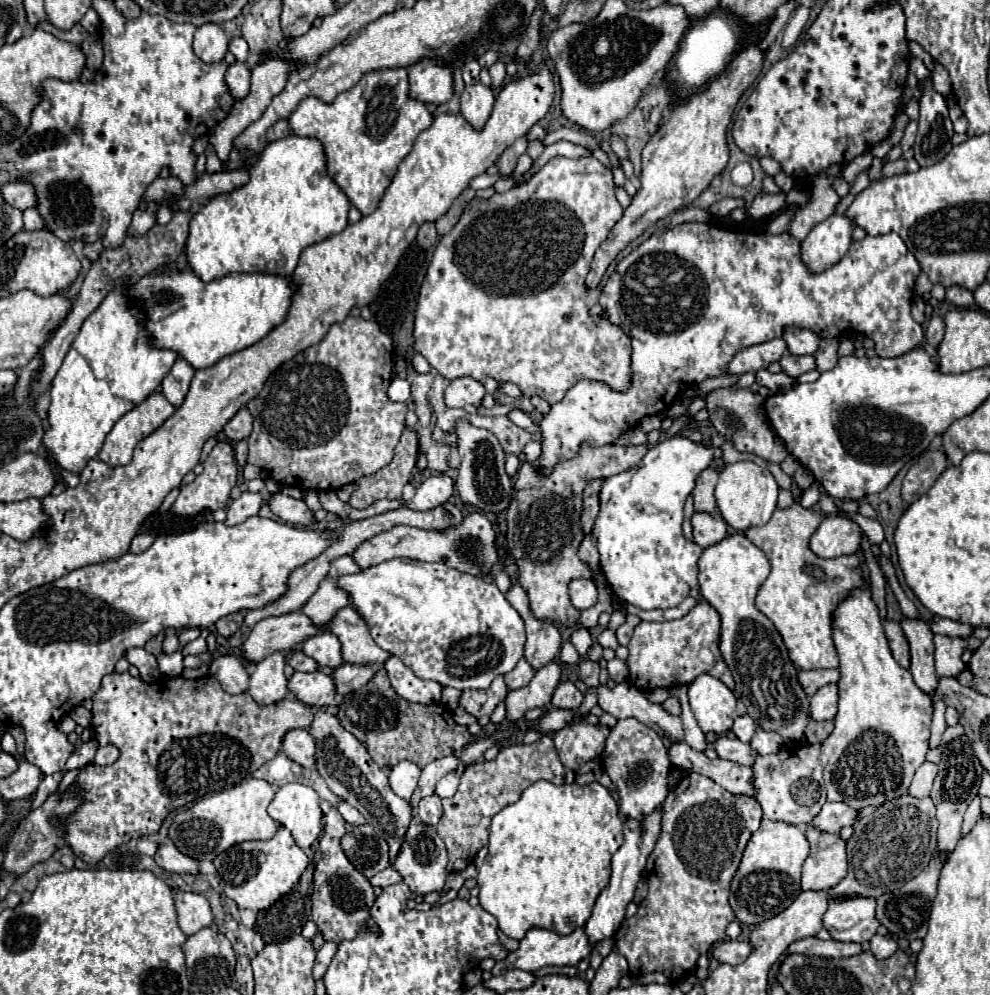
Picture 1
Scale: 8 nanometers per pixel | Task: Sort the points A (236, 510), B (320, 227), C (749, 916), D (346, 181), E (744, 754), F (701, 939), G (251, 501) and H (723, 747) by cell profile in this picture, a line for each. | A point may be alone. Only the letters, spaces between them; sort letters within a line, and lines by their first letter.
A G
B
C
D
E H
F

